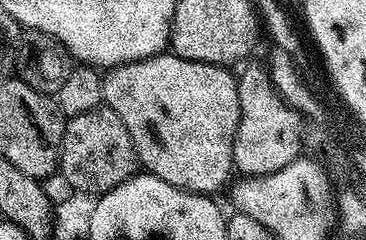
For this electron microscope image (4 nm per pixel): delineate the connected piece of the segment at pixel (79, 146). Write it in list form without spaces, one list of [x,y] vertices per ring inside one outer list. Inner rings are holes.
[[[101,104],[90,112],[82,112],[65,121],[58,173],[70,180],[77,195],[105,194],[107,190],[112,190],[132,177],[137,170],[138,159],[130,140],[130,132],[126,132],[126,124],[118,120],[118,112]]]

